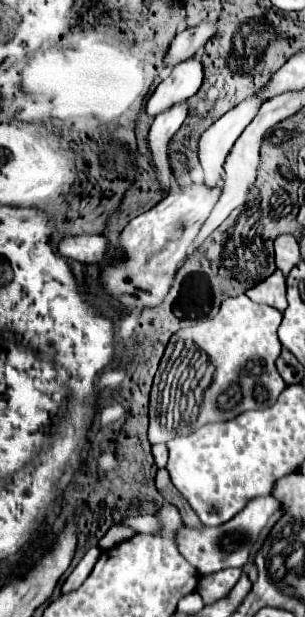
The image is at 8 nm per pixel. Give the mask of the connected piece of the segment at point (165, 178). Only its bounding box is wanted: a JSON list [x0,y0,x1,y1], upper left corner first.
[148,101,190,191]

